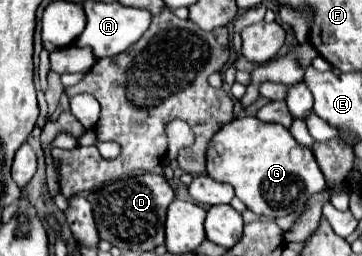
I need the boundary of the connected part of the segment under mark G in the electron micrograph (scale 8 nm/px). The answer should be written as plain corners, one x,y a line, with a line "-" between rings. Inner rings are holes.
241,117
225,123
219,127
219,131
211,137
211,143
207,143
207,175
215,181
229,183
235,189
235,195
257,215
265,215
271,219
285,217
293,211
299,211
305,207
305,187
311,187
313,181
313,195
323,191
325,177
313,157
313,151
307,147
301,147
291,133
283,125
265,123
257,117

